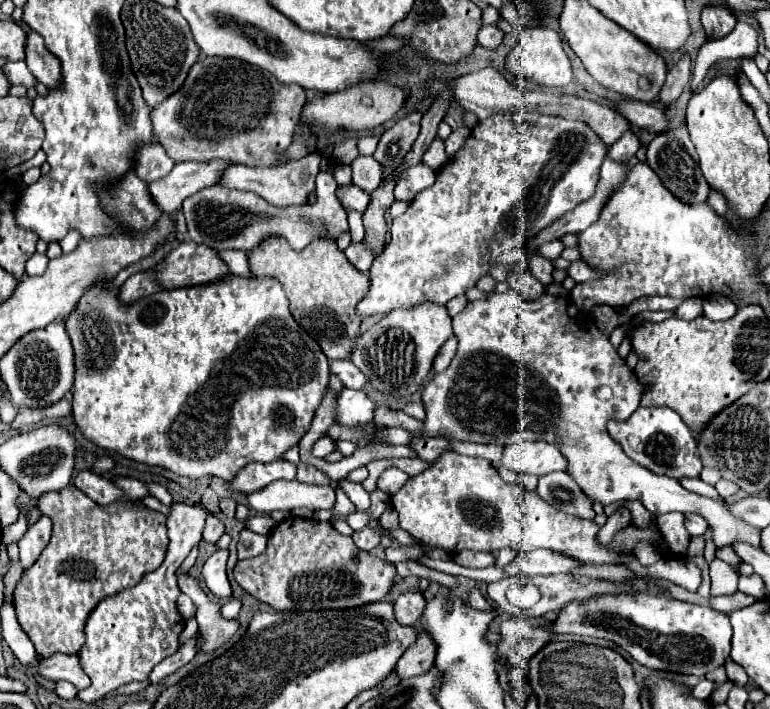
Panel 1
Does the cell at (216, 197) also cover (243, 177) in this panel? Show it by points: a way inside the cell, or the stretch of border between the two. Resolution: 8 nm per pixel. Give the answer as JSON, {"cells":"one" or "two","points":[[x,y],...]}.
{"cells":"two","points":[[216,184],[227,189],[254,192],[254,194],[258,194],[258,196],[267,200],[270,204],[281,207],[308,202]]}

